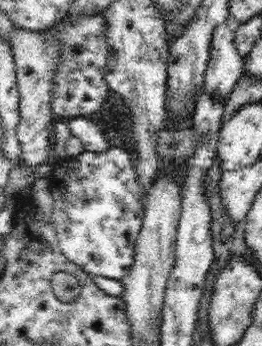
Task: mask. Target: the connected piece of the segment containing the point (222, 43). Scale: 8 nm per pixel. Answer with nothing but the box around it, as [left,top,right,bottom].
[203,21,245,103]

